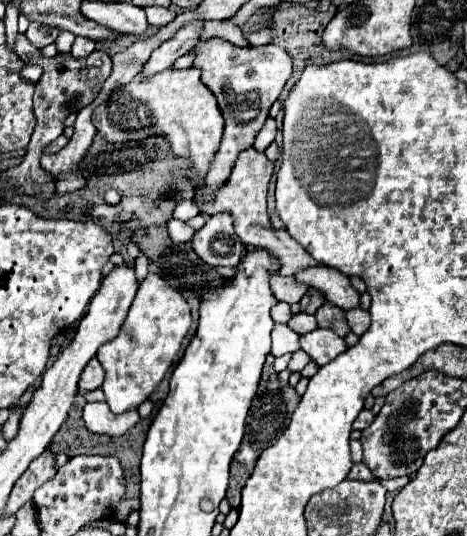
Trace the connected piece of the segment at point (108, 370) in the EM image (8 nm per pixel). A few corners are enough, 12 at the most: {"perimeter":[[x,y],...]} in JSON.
{"perimeter":[[147,274],[97,358],[105,402],[137,408],[191,326],[185,298]]}

